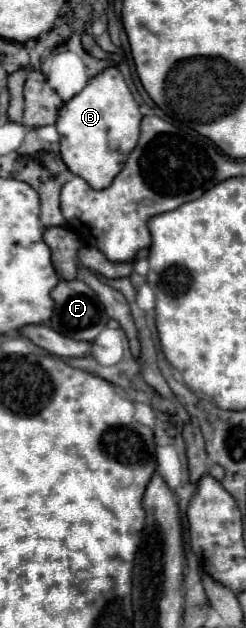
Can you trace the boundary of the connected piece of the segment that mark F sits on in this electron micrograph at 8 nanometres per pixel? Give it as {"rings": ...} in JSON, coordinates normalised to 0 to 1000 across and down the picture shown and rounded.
{"rings":[[[252,444],[211,463],[211,476],[228,482],[228,495],[203,518],[236,530],[333,543],[382,543],[431,521],[439,505],[423,502],[398,473],[341,447]]]}

